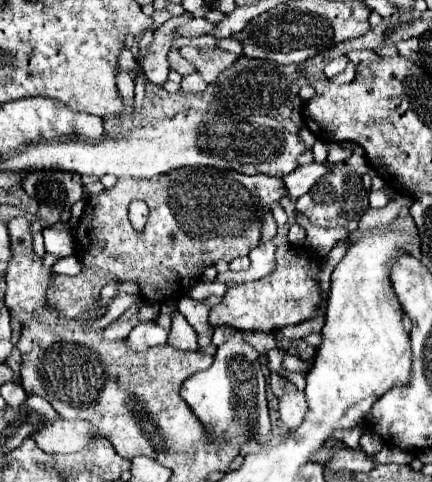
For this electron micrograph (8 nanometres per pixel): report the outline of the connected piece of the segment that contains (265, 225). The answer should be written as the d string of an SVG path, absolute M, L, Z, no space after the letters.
M266 212L264 222L262 222L262 240L272 240L276 236L276 220L272 216L272 212Z

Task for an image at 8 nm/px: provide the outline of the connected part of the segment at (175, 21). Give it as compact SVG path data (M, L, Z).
M176 16L170 18L168 22L164 22L156 32L154 32L154 42L152 46L146 50L146 54L140 58L140 64L144 68L146 80L156 84L156 86L164 86L164 82L168 80L168 50L174 42L174 28L182 26L184 22L188 22L190 16Z

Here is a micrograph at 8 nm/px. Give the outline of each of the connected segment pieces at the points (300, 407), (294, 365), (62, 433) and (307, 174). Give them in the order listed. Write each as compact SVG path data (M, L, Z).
M288 390L282 398L280 398L280 420L292 430L298 428L306 416L308 404L304 398L304 392L300 390Z
M284 352L284 362L282 362L282 366L284 366L286 370L290 370L290 372L302 372L302 374L308 372L308 362L300 360L298 356L290 356L290 354L286 354L286 352Z
M54 420L32 434L36 446L48 454L68 454L86 448L94 438L92 428L84 420Z
M306 164L296 168L294 172L290 172L288 176L284 176L284 186L286 186L286 194L292 202L296 202L302 194L306 194L314 182L324 176L324 172L328 172L328 164Z

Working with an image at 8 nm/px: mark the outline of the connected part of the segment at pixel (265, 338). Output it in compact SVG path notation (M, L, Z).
M244 332L244 340L248 344L252 344L260 354L264 354L266 350L276 348L276 340L274 334L262 334L262 332Z

